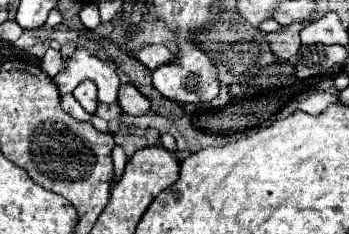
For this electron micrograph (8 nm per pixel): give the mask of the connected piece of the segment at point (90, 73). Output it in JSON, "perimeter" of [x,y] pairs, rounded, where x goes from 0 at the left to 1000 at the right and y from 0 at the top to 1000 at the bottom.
{"perimeter":[[[223,209],[212,218],[189,303],[155,329],[155,355],[166,363],[172,406],[189,406],[206,397],[206,380],[223,372],[223,355],[235,355],[241,338],[264,338],[281,363],[281,432],[338,449],[344,338],[332,303],[246,209]]]}

